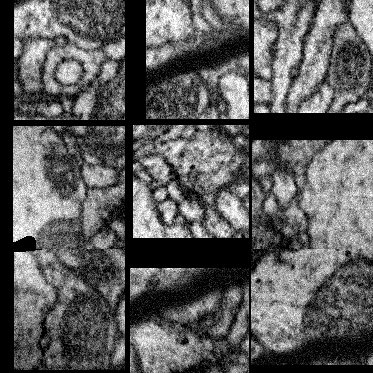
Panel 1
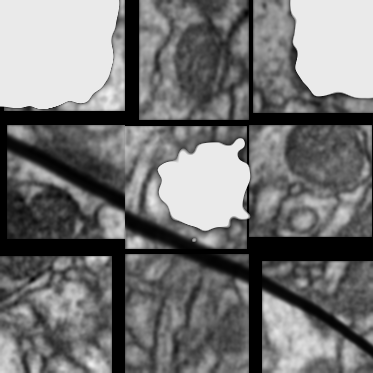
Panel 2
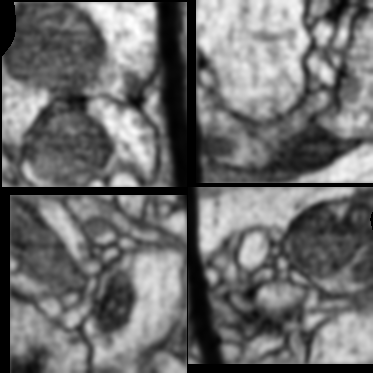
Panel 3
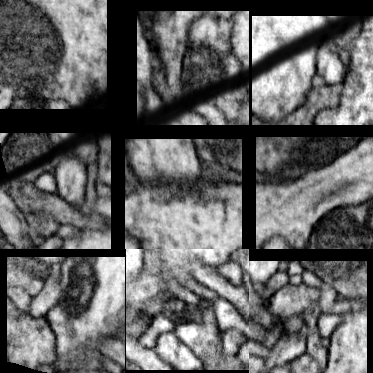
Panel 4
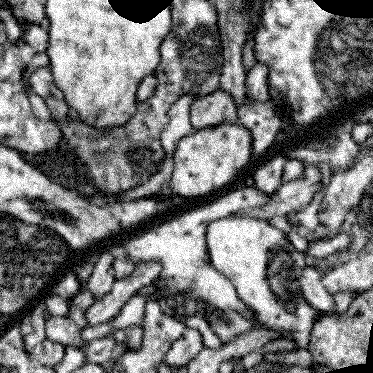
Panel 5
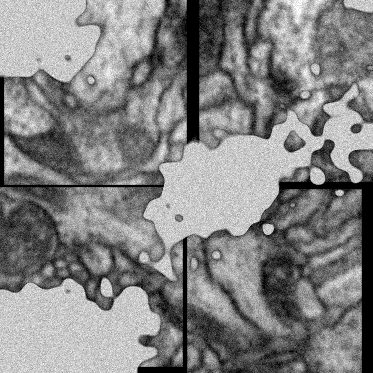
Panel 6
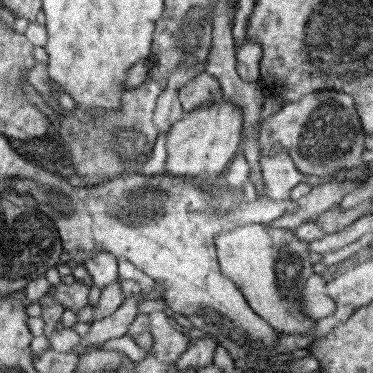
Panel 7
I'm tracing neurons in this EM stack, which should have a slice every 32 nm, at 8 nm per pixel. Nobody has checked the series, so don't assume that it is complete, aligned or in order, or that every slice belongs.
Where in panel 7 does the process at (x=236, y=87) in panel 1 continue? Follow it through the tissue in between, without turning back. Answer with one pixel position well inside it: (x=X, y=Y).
(x=104, y=271)

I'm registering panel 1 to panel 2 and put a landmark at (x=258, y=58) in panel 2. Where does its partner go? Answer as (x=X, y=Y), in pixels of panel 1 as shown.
(x=269, y=318)

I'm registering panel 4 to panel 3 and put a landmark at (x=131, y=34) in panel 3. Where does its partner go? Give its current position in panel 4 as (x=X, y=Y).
(x=91, y=40)

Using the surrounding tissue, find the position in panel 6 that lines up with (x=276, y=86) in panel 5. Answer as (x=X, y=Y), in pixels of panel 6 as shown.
(x=276, y=64)

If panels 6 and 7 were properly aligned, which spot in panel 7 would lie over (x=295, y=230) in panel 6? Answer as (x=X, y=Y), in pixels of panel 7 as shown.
(x=307, y=228)

